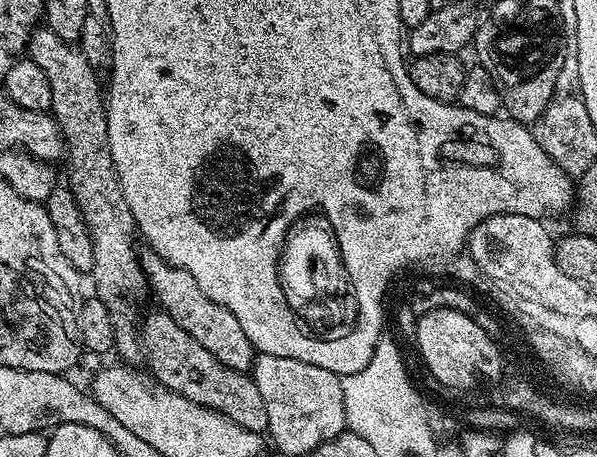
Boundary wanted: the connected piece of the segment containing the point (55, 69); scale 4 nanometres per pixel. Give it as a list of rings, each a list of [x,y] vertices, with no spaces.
[[[45,25],[32,33],[28,57],[40,65],[40,69],[44,69],[44,77],[48,77],[48,85],[52,85],[49,114],[58,122],[62,139],[66,142],[64,159],[70,162],[68,186],[76,197],[76,205],[80,205],[92,237],[92,247],[96,249],[92,278],[98,290],[95,291],[97,299],[104,301],[104,305],[108,305],[108,313],[112,313],[114,351],[122,358],[119,360],[130,365],[137,364],[143,350],[140,314],[133,299],[137,295],[146,295],[148,284],[142,271],[139,248],[134,248],[136,228],[132,209],[128,209],[128,201],[112,161],[112,149],[108,145],[108,117],[104,87],[98,84],[99,72],[88,65],[88,61],[84,61],[84,53],[75,44],[65,43]]]

